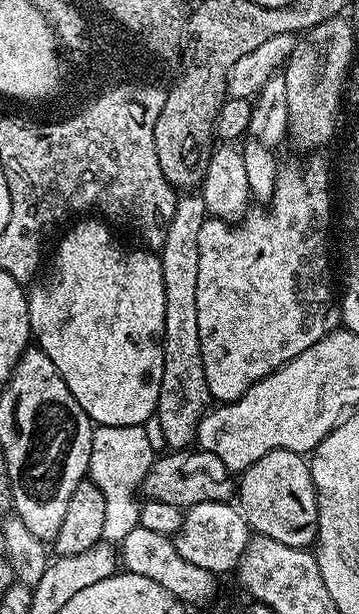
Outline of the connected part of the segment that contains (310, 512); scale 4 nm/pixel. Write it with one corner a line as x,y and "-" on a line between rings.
285,449
262,455
262,459
239,474
238,508
259,536
278,539
286,547
308,549
318,531
318,499
311,464
301,454

